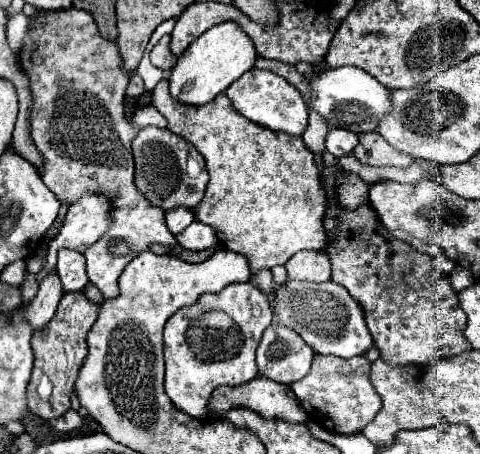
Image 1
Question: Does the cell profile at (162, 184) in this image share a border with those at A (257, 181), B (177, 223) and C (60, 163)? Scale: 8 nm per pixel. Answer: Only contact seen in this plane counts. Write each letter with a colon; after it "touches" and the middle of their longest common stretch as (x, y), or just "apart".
A: touches (201, 155)
B: touches (180, 207)
C: touches (135, 182)

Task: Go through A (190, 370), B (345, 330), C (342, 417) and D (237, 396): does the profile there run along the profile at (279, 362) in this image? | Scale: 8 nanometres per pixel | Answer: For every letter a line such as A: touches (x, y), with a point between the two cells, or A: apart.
A: touches (259, 344)
B: touches (295, 331)
C: touches (307, 372)
D: touches (273, 380)

